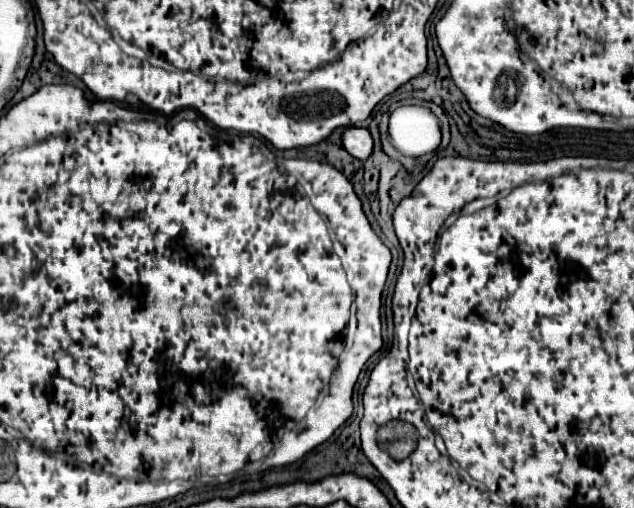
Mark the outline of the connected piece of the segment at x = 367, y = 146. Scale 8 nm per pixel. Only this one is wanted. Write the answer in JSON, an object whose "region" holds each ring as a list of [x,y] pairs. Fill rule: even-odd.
{"region":[[[349,127],[343,133],[343,147],[357,159],[365,161],[371,151],[373,151],[373,137],[369,133],[369,129],[361,129],[361,127]]]}

